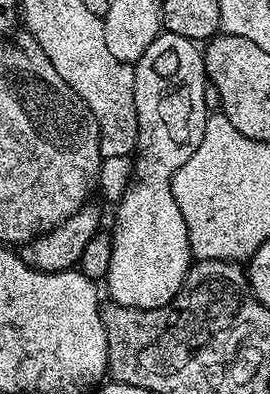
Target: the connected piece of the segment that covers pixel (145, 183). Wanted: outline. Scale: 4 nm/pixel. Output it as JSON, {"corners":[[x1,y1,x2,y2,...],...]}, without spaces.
{"corners":[[163,32,158,35,156,40,152,40,152,44,148,44,148,52,144,52,144,56,140,56,140,60,134,66,134,95,136,96,136,116,138,117,138,144,136,147,136,157,132,162,133,181,129,183,128,188,122,190,122,199,118,202,118,215,114,218,114,232,112,231,110,239,111,263,108,264,107,274,104,279,104,290,106,286,107,292,110,293,108,295,109,301,121,306,151,310,152,308,160,308,164,304,168,304,177,296,179,290,182,289,186,274,192,265,188,228,184,224,184,216,180,212,180,204,176,204,176,196,172,196,172,192,170,191,170,181,174,179,174,173,180,168,184,168,184,164,188,164,188,159,192,156,192,152,196,152,196,148,200,148,200,140,204,140,204,124,208,117,208,107,206,104,208,79,202,55,203,51,195,43,191,42,190,39]]}

